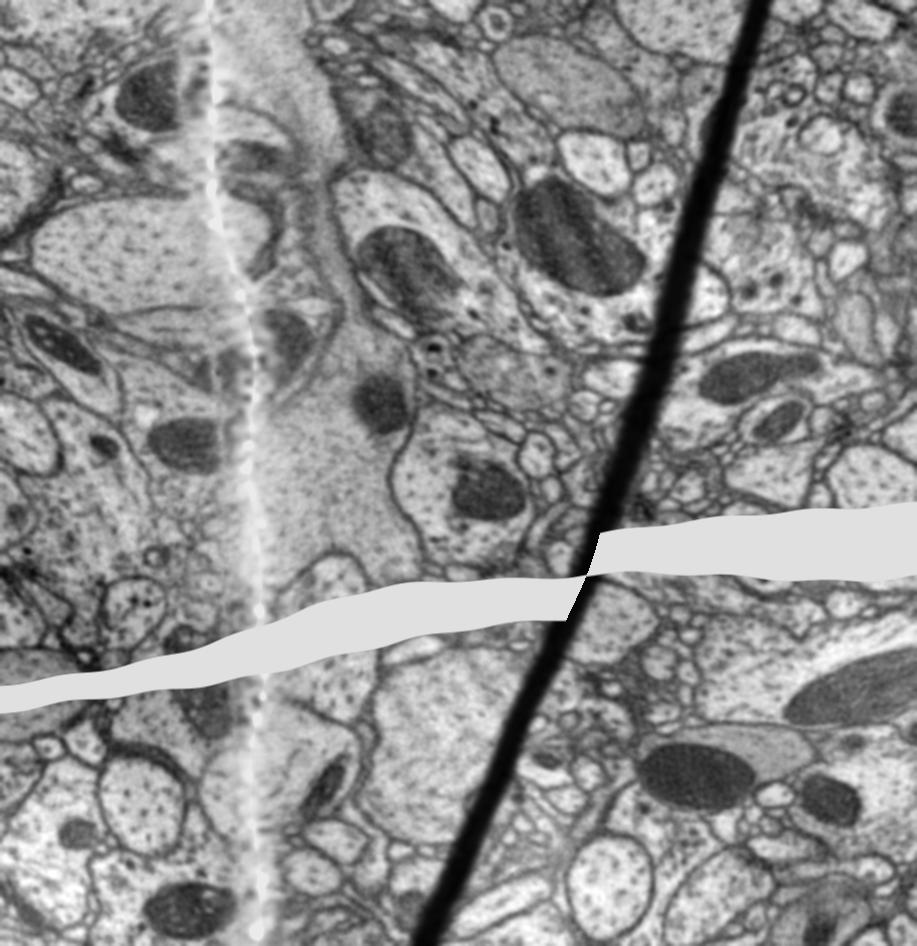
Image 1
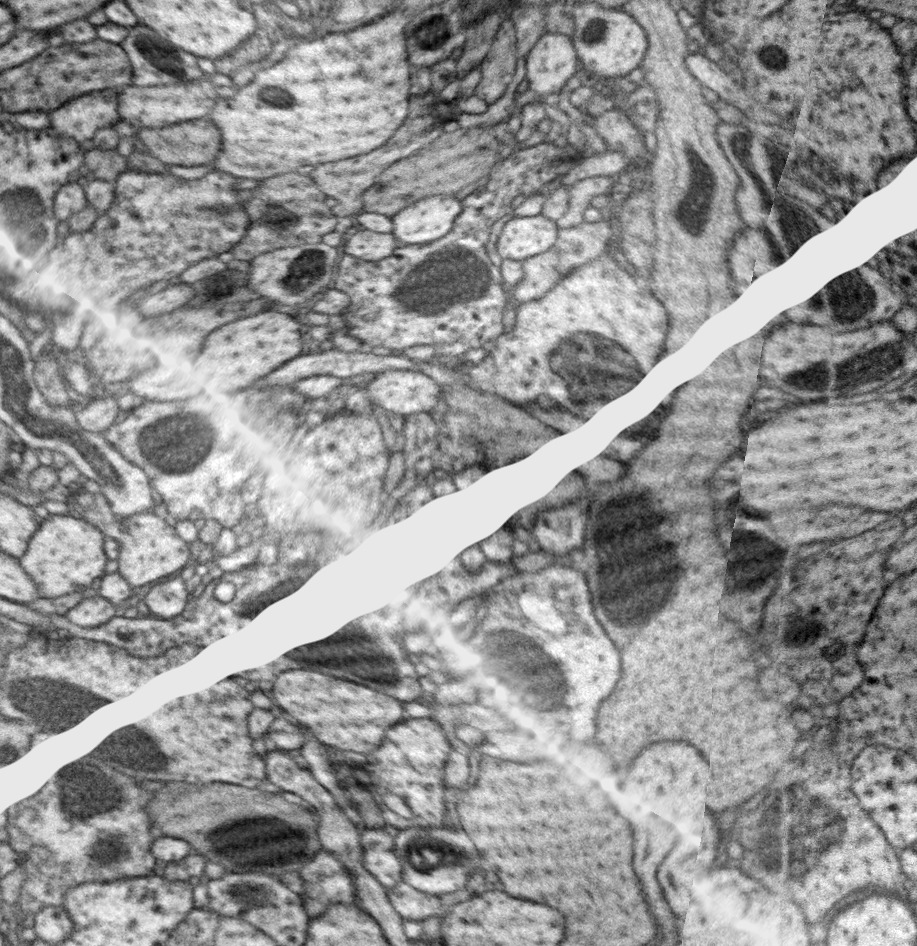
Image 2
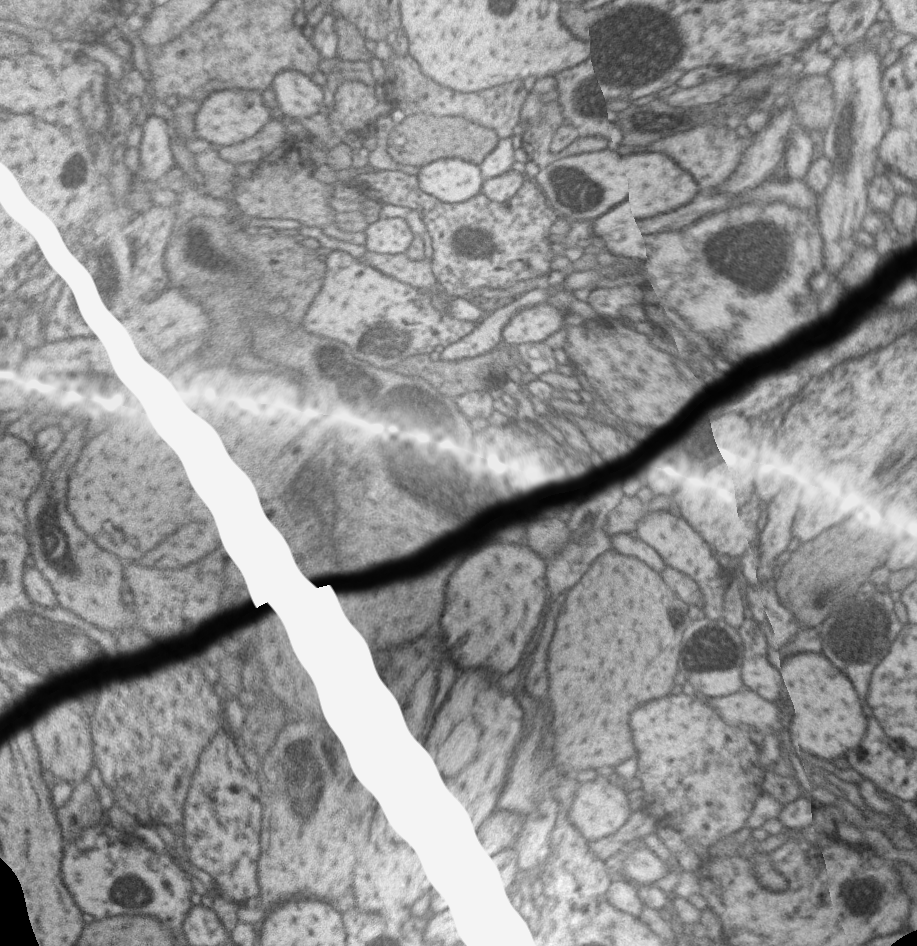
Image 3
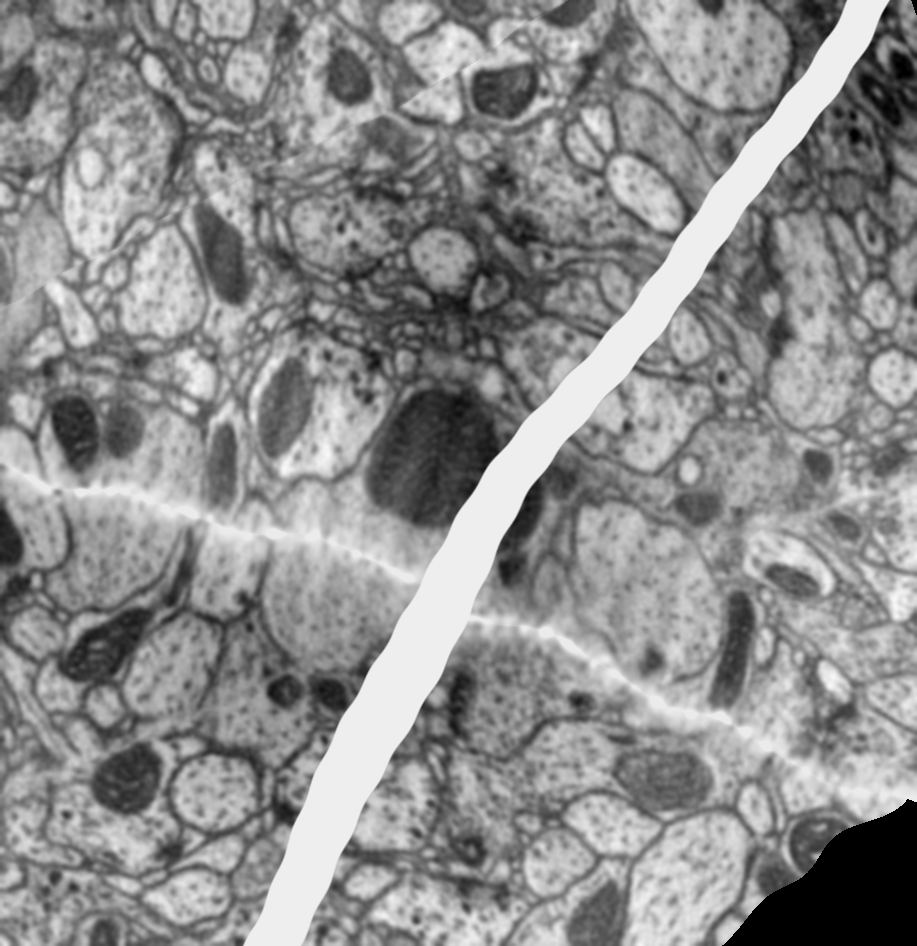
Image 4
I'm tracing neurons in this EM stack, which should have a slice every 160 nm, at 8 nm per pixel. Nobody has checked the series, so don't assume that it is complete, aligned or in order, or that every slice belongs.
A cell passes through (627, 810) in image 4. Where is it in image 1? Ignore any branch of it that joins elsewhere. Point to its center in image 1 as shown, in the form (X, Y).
(21, 434)

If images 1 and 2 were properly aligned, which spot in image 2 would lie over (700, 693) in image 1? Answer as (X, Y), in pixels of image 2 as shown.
(235, 752)

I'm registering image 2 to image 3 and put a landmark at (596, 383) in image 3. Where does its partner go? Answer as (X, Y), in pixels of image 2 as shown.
(387, 472)

